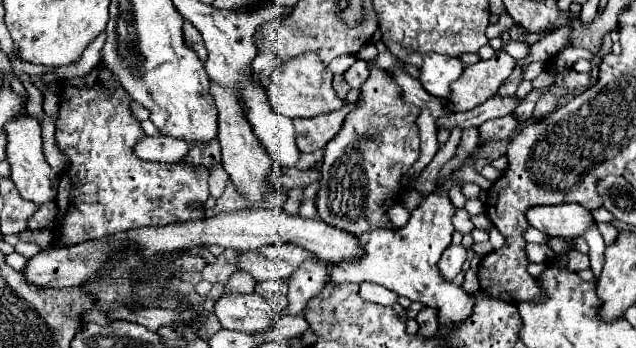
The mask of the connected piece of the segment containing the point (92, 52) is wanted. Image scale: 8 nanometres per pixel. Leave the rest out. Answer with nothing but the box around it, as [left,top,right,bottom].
[53,34,105,78]

